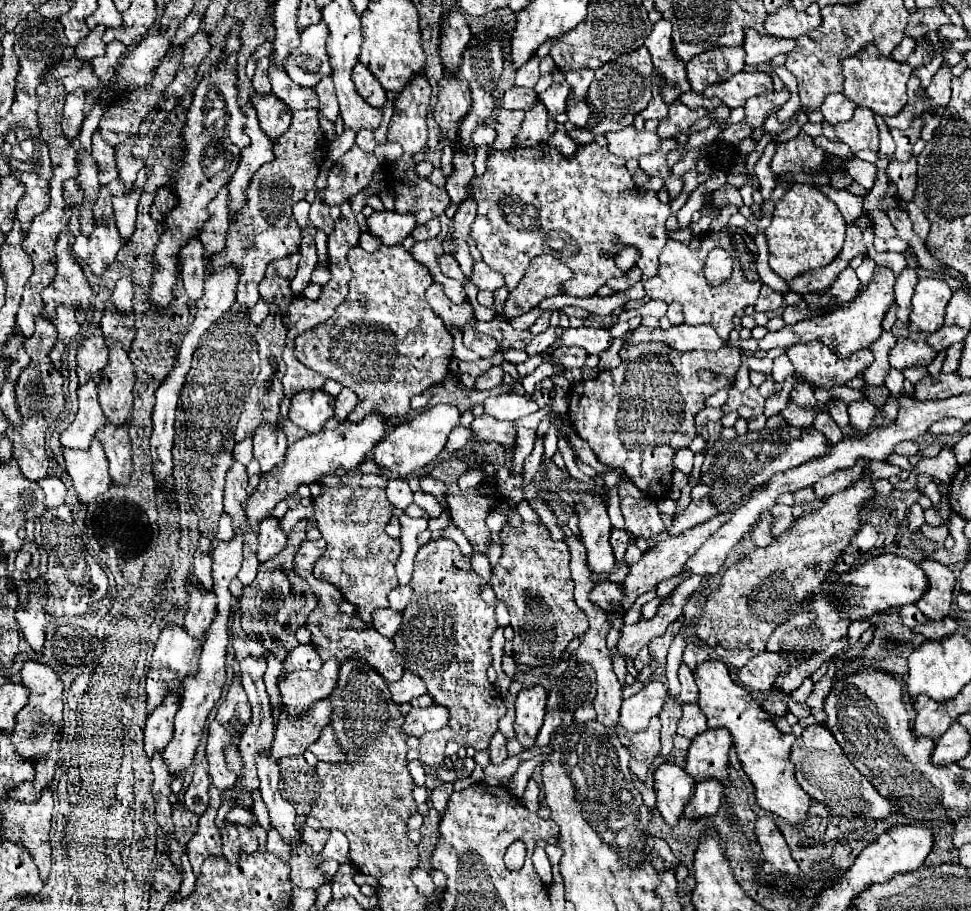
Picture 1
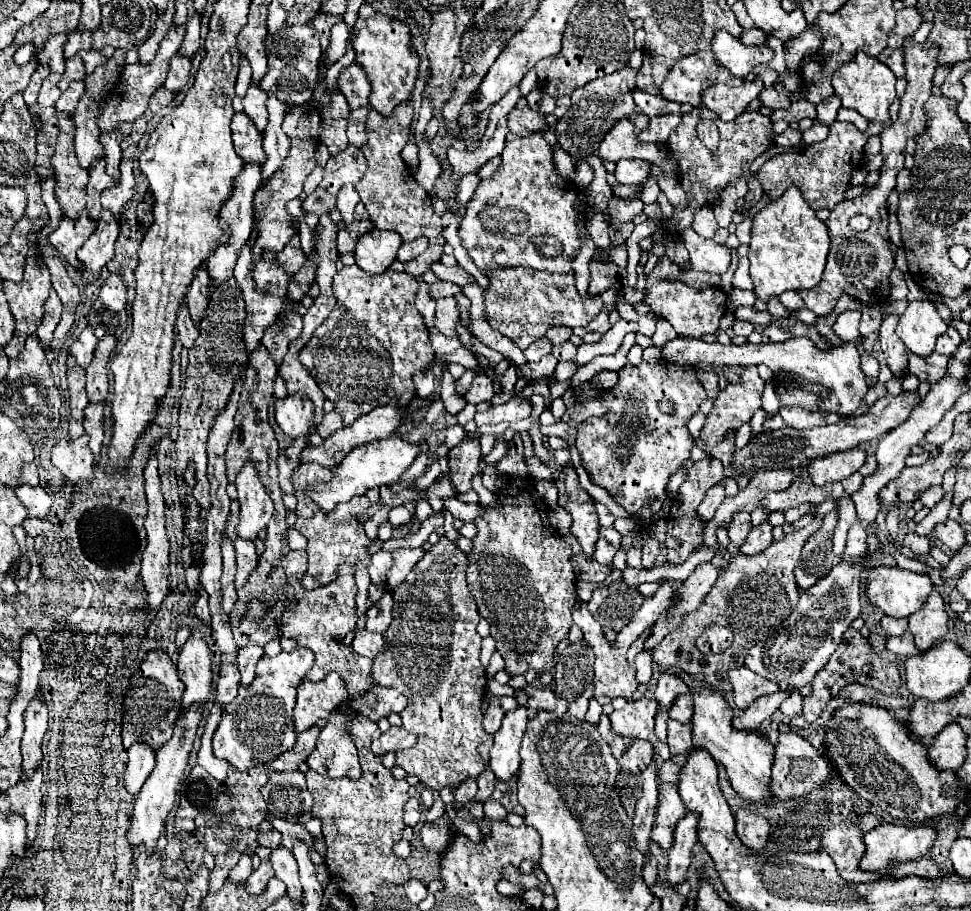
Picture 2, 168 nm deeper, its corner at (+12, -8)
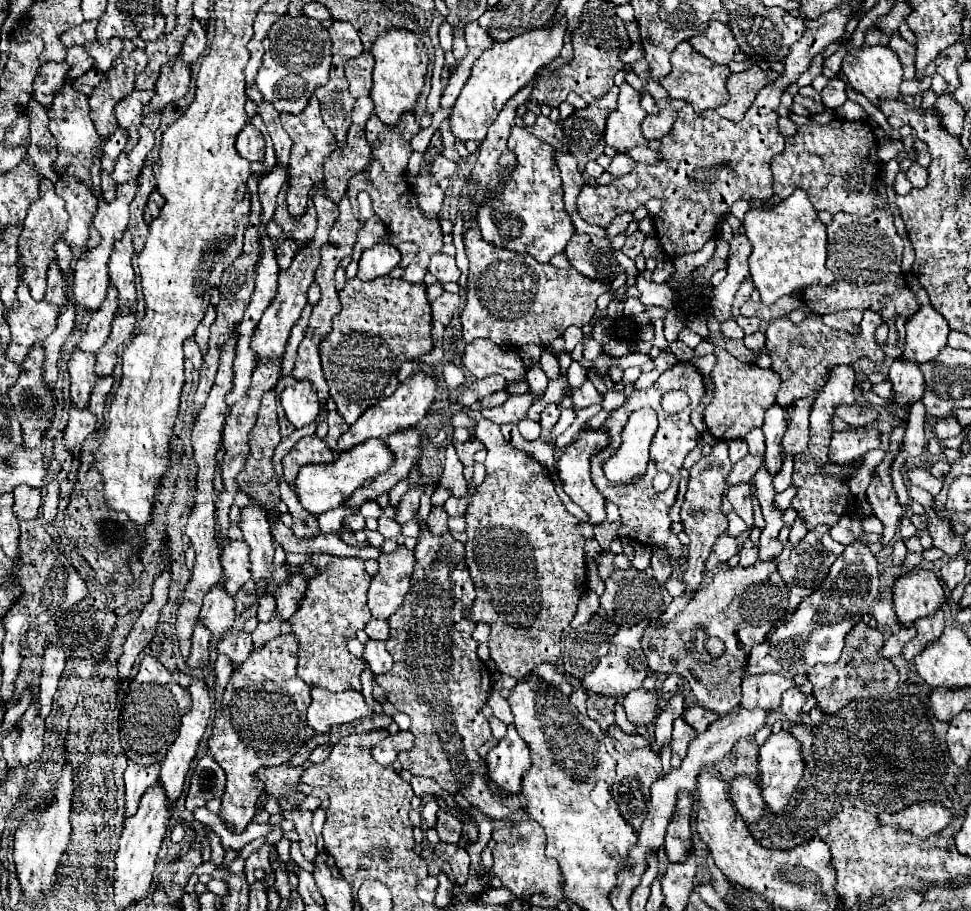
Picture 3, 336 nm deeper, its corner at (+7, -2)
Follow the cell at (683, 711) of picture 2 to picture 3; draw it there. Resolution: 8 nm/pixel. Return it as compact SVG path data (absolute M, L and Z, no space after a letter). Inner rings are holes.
M690 706L690 708L686 708L684 710L684 716L682 716L696 732L702 732L702 730L706 730L706 726L710 726L714 720L718 720L720 716L716 714L716 712L712 712L712 710L706 710L706 708L702 708L702 706Z

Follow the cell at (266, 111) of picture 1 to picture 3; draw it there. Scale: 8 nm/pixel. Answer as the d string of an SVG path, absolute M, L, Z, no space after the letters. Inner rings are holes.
M246 124L236 138L236 150L242 158L254 162L264 158L264 136L252 124Z

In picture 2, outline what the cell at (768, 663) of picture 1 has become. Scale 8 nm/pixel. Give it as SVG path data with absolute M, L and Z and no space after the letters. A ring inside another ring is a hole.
M741 666L729 672L729 682L733 684L733 700L739 710L745 710L751 702L755 702L759 696L773 694L779 690L779 686L771 680L765 680L763 676L751 672L749 668Z

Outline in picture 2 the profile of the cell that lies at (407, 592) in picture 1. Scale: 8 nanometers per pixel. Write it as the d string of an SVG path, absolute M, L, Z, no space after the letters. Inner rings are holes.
M385 592L383 598L367 612L367 626L365 628L369 632L383 634L391 624L391 608L393 608L393 598L389 592Z

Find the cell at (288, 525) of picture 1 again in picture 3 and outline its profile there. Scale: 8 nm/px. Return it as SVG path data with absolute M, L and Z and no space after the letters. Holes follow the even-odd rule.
M270 594L260 596L260 604L258 604L258 620L260 620L260 622L268 622L270 616L272 616L272 610L276 610L274 596L270 596Z

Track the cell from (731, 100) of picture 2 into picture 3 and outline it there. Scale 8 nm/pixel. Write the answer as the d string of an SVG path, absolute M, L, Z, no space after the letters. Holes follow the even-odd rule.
M750 68L746 72L732 74L726 84L728 92L730 92L730 100L726 104L718 106L716 112L728 120L738 122L766 84L770 84L770 76L768 76L768 72L764 72L760 68Z

